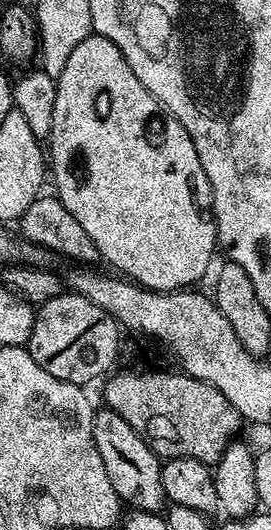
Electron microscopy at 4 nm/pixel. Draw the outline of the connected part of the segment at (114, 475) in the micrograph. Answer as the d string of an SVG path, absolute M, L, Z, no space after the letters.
M99 408L95 410L95 419L93 420L93 440L97 444L97 452L101 452L101 461L105 464L105 472L109 472L109 484L113 484L113 492L117 492L120 500L128 507L137 510L162 511L167 497L161 488L161 459L149 448L149 444L145 444L143 437L137 432L133 432L133 428L129 428L129 424L122 416L117 416L117 412Z

